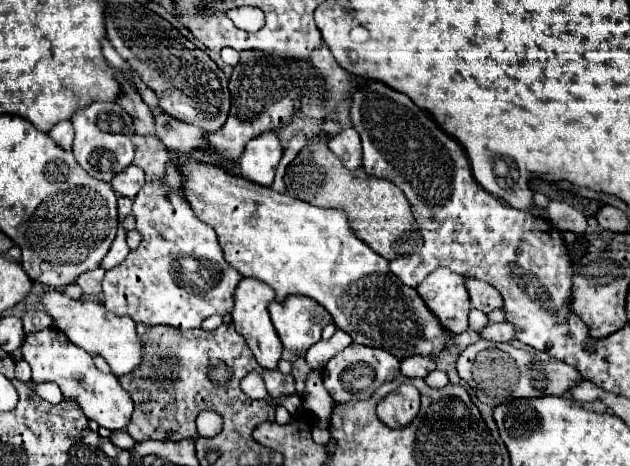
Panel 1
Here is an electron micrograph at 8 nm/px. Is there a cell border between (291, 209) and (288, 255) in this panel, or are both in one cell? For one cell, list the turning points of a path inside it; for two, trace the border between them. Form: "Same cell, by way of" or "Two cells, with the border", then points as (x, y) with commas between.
Same cell, by way of (288, 237)

